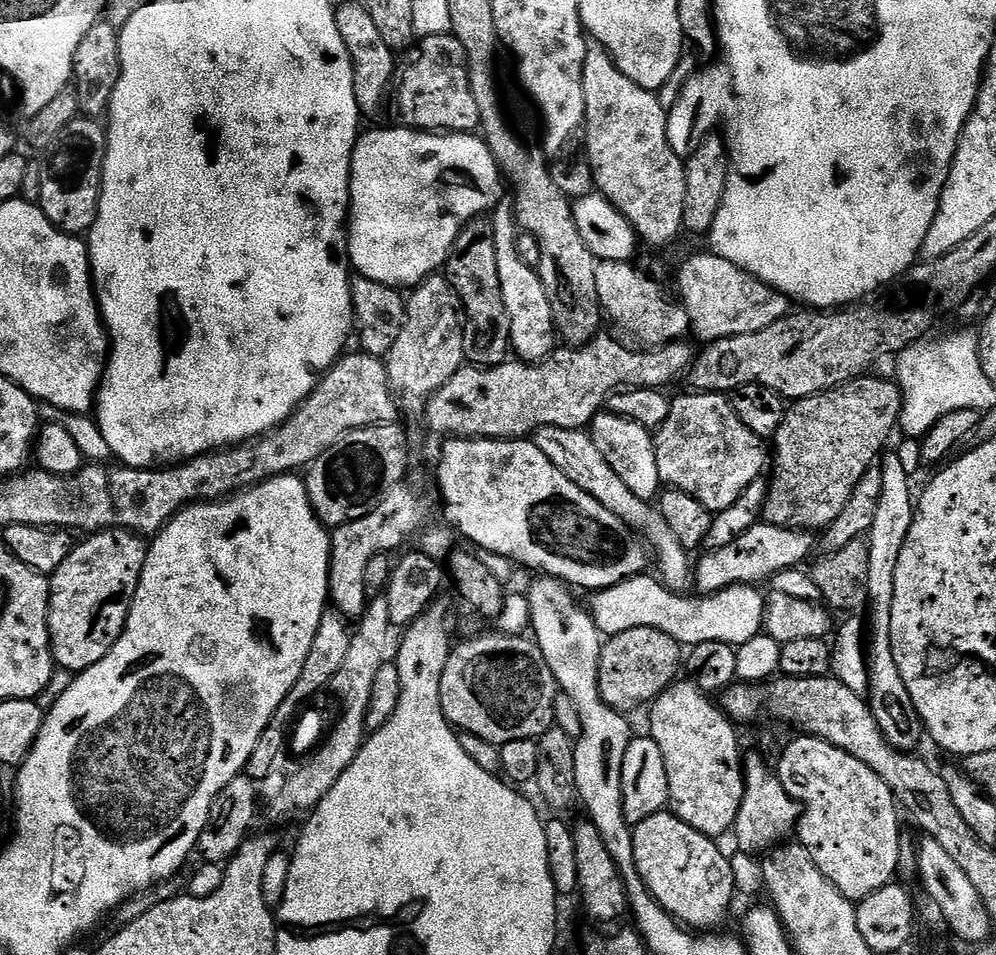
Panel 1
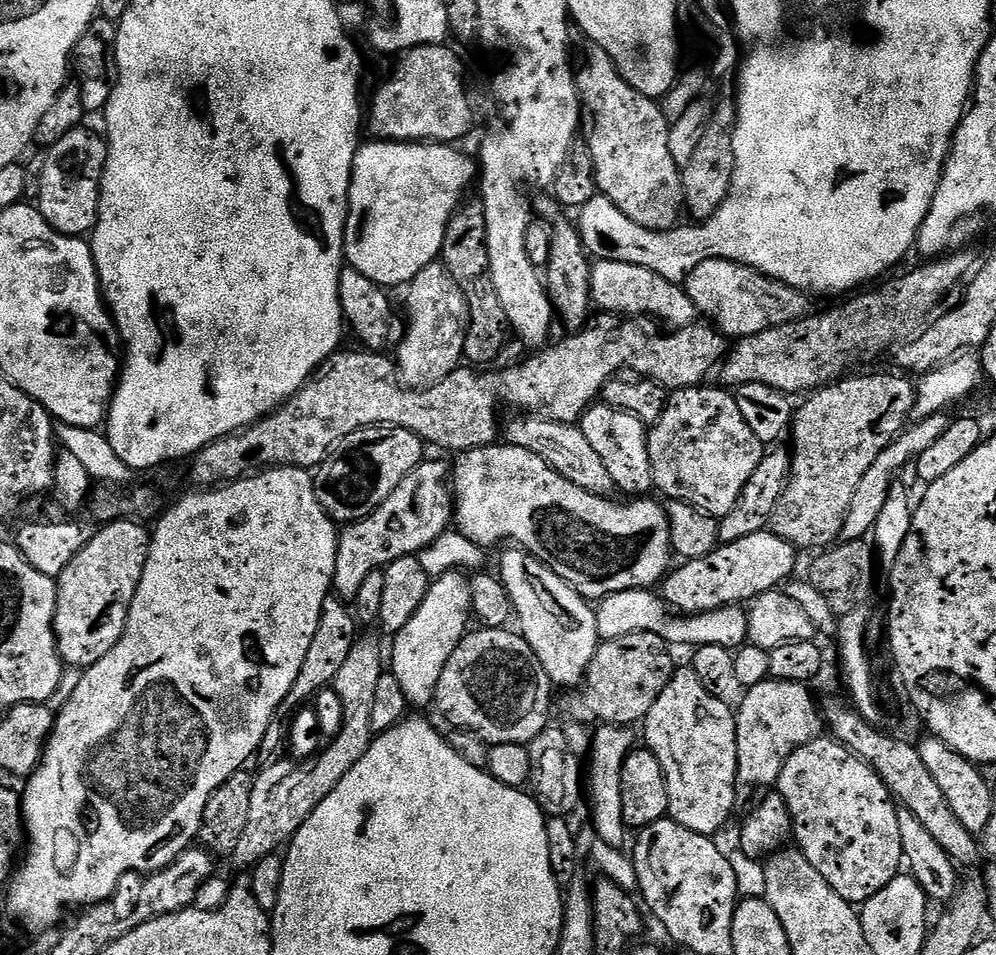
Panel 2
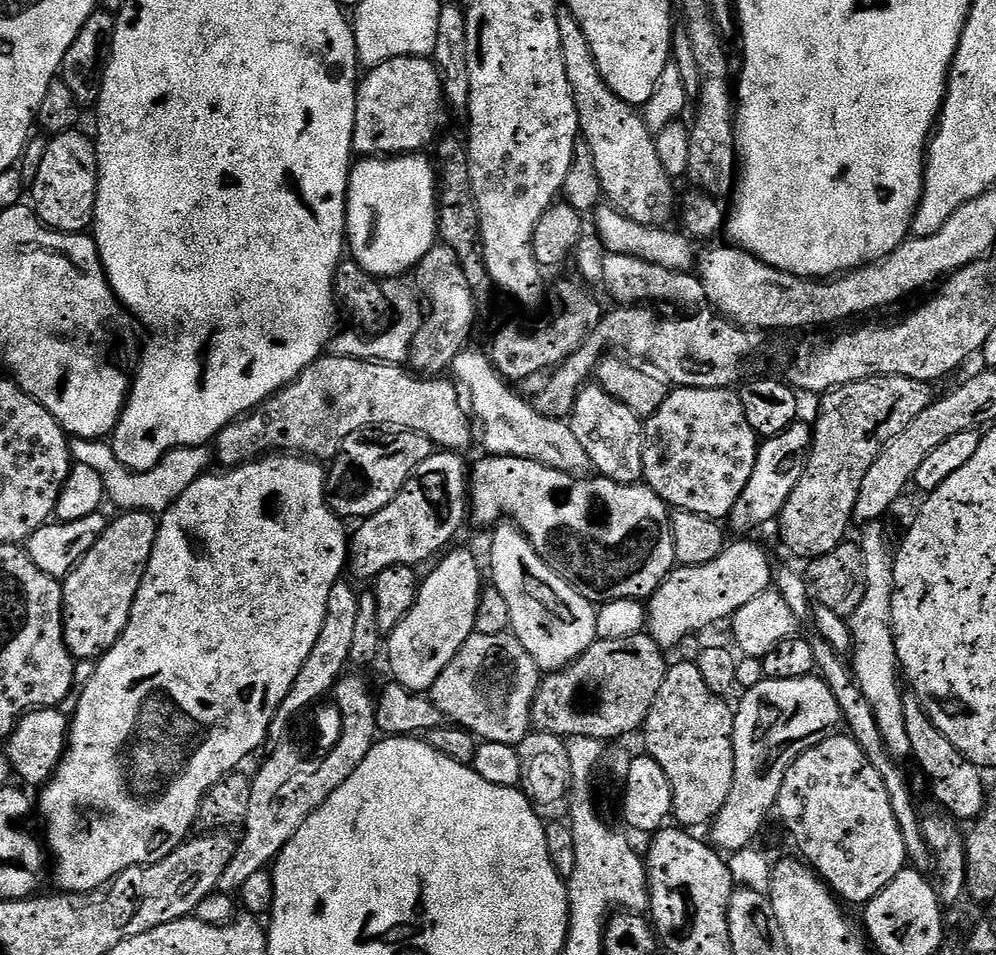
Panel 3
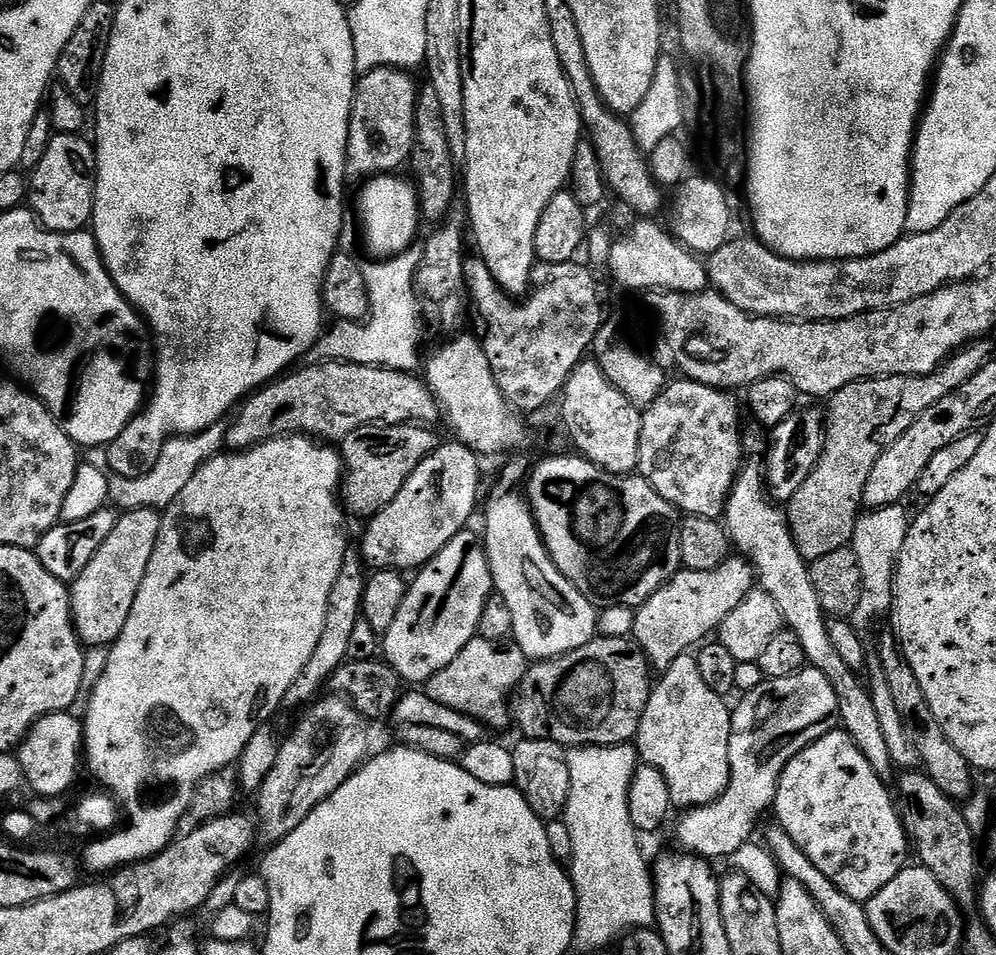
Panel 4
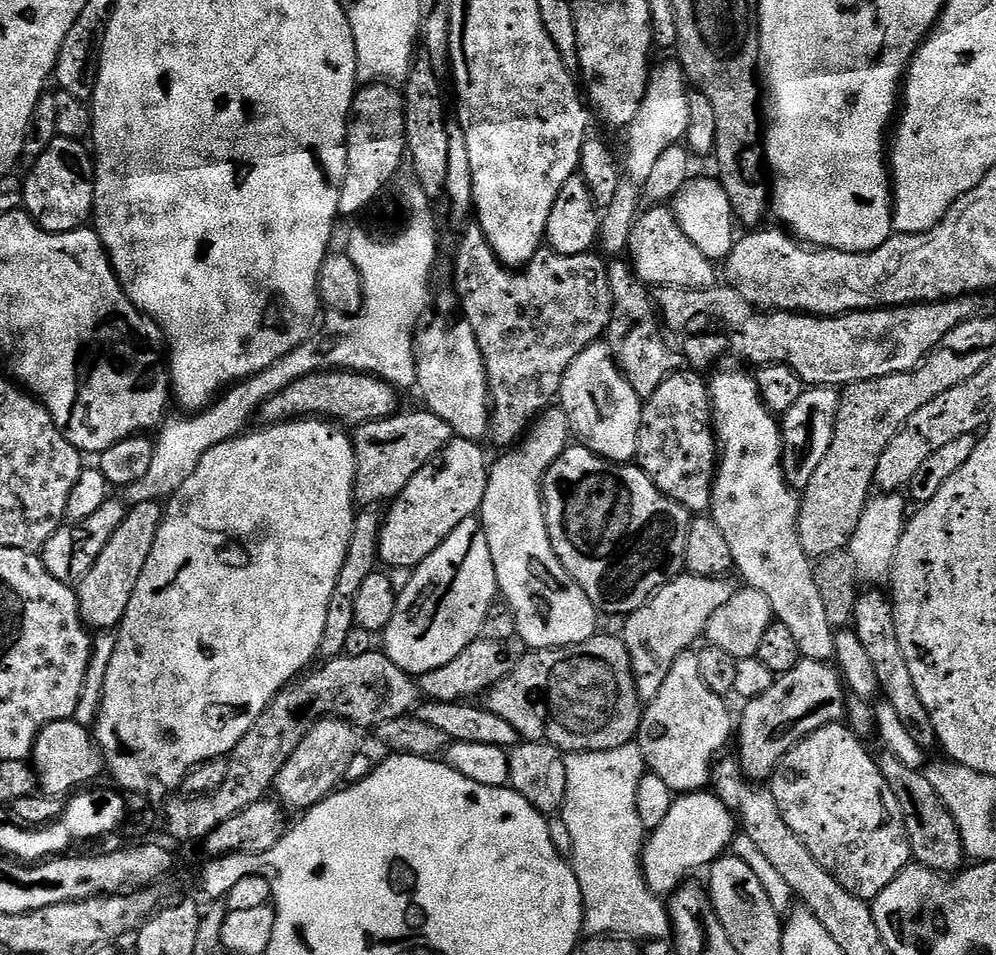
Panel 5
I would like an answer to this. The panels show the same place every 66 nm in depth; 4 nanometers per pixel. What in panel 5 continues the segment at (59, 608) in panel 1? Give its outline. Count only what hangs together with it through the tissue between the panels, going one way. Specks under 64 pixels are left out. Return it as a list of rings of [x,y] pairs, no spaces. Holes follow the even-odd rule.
[[[159,500],[132,504],[122,526],[106,544],[106,550],[98,556],[94,570],[90,570],[90,574],[86,574],[86,578],[79,584],[80,615],[89,629],[115,629],[124,621],[126,606],[130,606],[130,598],[134,598],[134,586],[138,586],[138,578],[142,578],[150,550],[154,550],[154,538],[160,523],[164,521],[164,510],[165,505]]]

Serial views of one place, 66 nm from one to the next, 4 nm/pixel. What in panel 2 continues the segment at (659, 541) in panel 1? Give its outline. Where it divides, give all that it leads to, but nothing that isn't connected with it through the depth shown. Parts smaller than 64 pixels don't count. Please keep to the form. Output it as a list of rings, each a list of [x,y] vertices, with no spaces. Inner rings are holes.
[[[527,414],[513,416],[516,417],[508,424],[507,443],[522,446],[522,450],[530,450],[538,454],[538,458],[542,458],[542,462],[546,462],[555,472],[562,474],[562,478],[574,482],[574,486],[582,486],[582,490],[590,494],[611,497],[617,491],[614,478],[610,478],[602,457],[590,447],[586,434],[582,434],[582,430],[577,425],[559,424],[543,420],[541,416]]]

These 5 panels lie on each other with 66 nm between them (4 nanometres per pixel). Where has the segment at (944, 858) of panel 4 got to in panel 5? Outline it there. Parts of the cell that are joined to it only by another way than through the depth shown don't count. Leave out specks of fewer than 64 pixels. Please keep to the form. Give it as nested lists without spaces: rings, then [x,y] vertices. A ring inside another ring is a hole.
[[[884,750],[881,753],[881,756],[878,756],[880,773],[886,778],[890,790],[894,790],[894,798],[898,798],[898,810],[902,810],[902,822],[906,822],[906,834],[910,842],[912,860],[921,868],[929,868],[931,872],[955,874],[961,871],[966,864],[962,834],[948,807],[944,805],[942,798],[938,798],[938,790],[934,790],[934,786],[930,786],[928,775],[921,770],[910,770],[910,766],[898,762],[898,758],[894,758],[892,752]]]

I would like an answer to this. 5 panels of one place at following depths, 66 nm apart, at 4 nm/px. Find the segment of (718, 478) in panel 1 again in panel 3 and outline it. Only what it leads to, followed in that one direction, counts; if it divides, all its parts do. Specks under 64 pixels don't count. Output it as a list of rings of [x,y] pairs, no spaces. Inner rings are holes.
[[[673,387],[666,402],[662,402],[662,406],[658,406],[656,413],[647,417],[643,425],[643,483],[652,488],[669,509],[727,521],[734,510],[734,502],[742,498],[742,490],[746,490],[746,482],[750,482],[758,447],[756,432],[750,430],[750,422],[746,422],[746,410],[742,410],[739,391],[732,388]]]

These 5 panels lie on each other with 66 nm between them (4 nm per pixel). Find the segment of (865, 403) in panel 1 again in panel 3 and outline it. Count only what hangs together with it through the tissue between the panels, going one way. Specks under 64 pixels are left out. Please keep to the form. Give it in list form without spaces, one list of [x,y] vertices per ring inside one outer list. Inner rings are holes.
[[[875,376],[859,380],[853,384],[844,384],[841,388],[833,388],[823,397],[820,413],[812,424],[812,449],[808,452],[808,461],[790,498],[786,498],[786,506],[782,506],[778,517],[780,524],[780,540],[803,562],[821,558],[830,554],[835,547],[844,543],[849,535],[848,527],[853,527],[858,502],[858,490],[862,490],[862,478],[866,478],[866,470],[874,466],[874,458],[882,454],[882,450],[926,406],[930,406],[934,399],[933,385],[923,380],[902,378],[901,376]]]

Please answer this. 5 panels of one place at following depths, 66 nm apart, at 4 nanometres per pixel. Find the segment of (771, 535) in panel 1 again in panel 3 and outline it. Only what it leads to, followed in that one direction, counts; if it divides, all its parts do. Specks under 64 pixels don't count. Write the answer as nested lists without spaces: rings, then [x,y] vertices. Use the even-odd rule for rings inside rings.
[[[736,538],[736,541],[729,543],[714,558],[714,562],[706,562],[706,566],[677,566],[658,586],[656,593],[647,601],[647,635],[658,642],[658,646],[665,650],[676,648],[687,636],[692,636],[695,632],[704,632],[711,624],[720,624],[731,621],[732,615],[746,602],[758,598],[758,594],[769,591],[774,584],[774,572],[772,576],[772,560],[768,557],[768,552],[760,544],[755,544],[752,538]]]

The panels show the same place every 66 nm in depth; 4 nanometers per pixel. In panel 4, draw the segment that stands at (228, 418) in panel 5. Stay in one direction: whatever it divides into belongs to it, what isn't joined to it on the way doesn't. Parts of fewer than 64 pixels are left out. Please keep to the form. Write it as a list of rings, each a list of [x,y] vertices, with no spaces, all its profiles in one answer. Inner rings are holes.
[[[223,423],[211,424],[204,432],[195,436],[173,436],[162,446],[162,454],[158,462],[149,472],[138,478],[126,478],[115,474],[109,475],[109,501],[117,509],[129,512],[139,508],[155,508],[163,510],[171,506],[183,488],[198,474],[198,470],[215,456],[221,455],[225,447],[224,434],[226,428]]]

